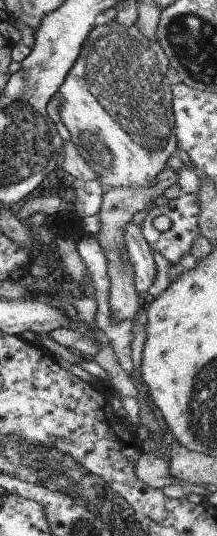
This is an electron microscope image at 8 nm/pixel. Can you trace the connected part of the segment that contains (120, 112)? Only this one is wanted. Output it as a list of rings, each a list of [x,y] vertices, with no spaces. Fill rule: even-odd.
[[[100,20],[87,34],[72,68],[54,94],[62,98],[59,117],[69,132],[69,141],[96,175],[102,192],[116,186],[154,185],[169,158],[177,154],[171,87],[164,75],[167,67],[161,46],[140,34],[135,24],[127,27],[119,25],[116,20],[106,24]]]

